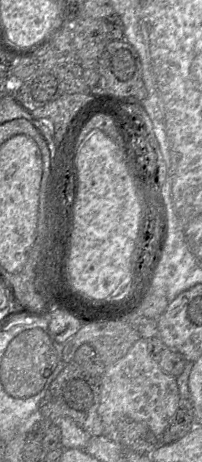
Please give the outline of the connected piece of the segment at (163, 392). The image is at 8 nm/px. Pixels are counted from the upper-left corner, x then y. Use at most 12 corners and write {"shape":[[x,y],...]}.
{"shape":[[139,338],[105,366],[98,414],[161,437],[182,406],[177,377]]}

